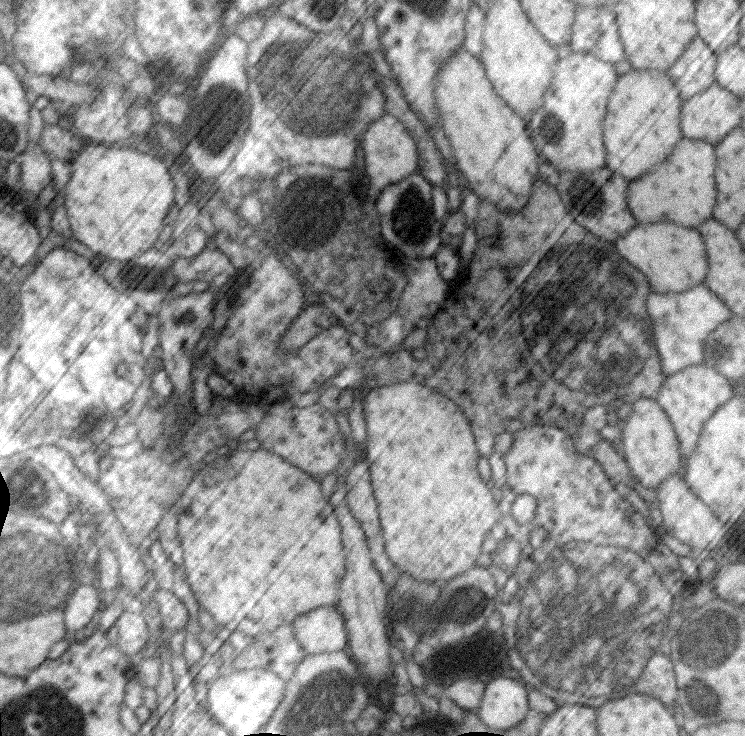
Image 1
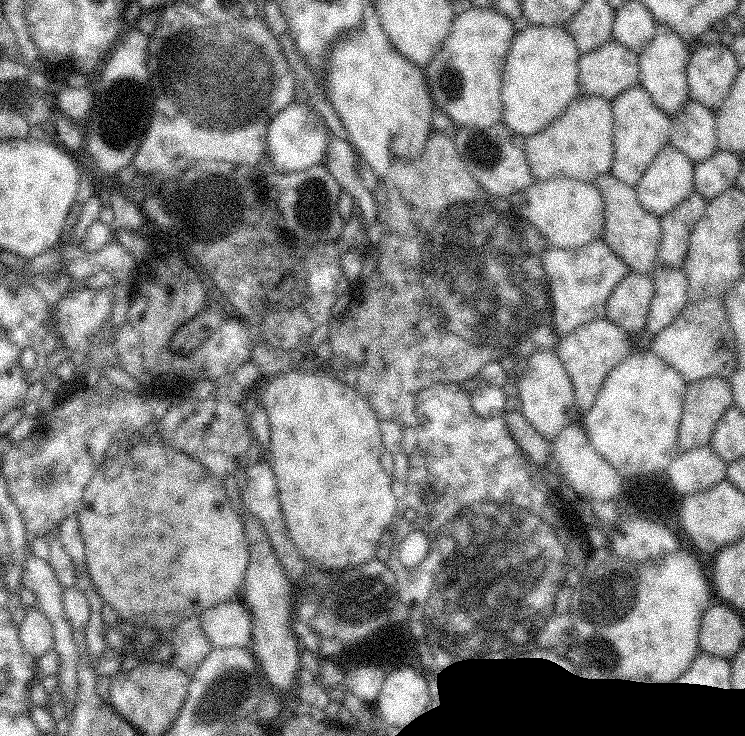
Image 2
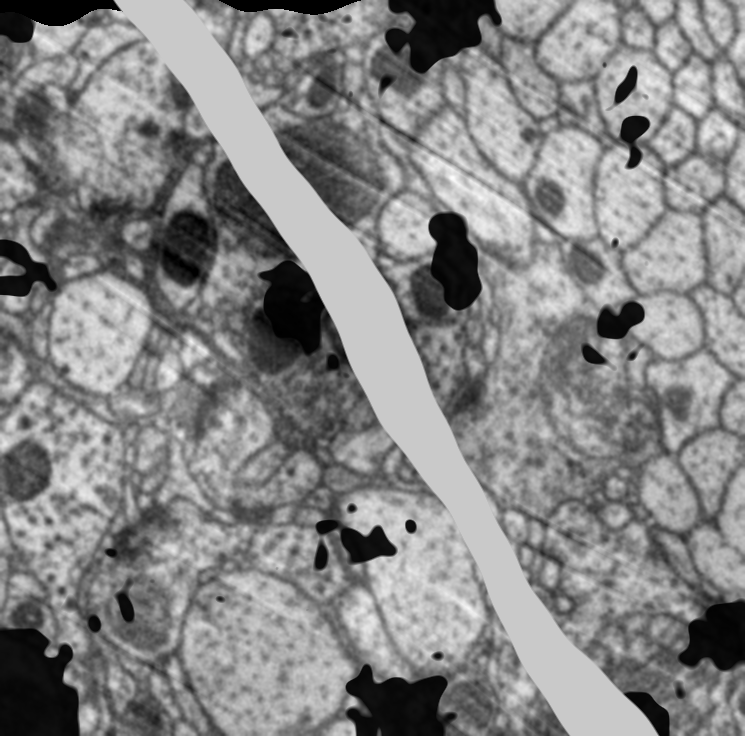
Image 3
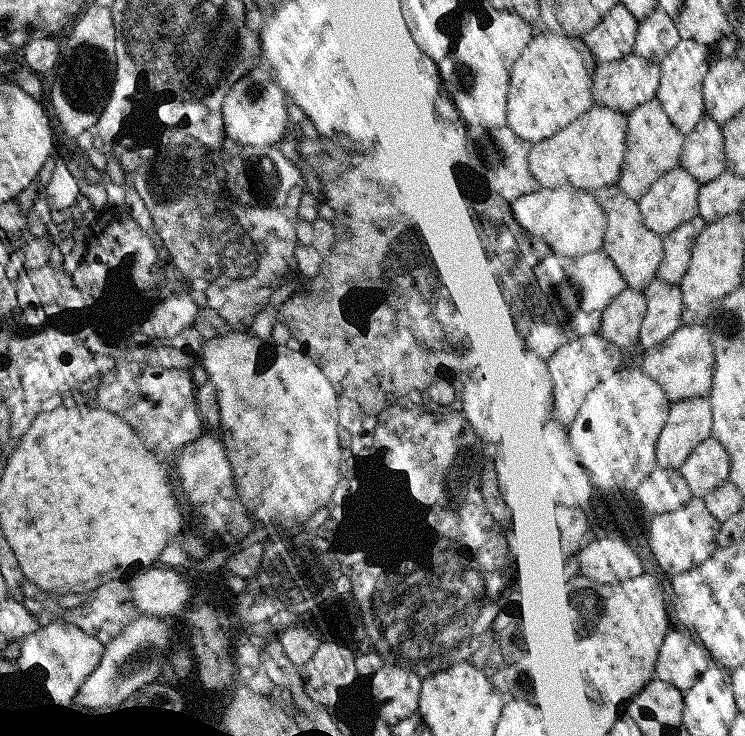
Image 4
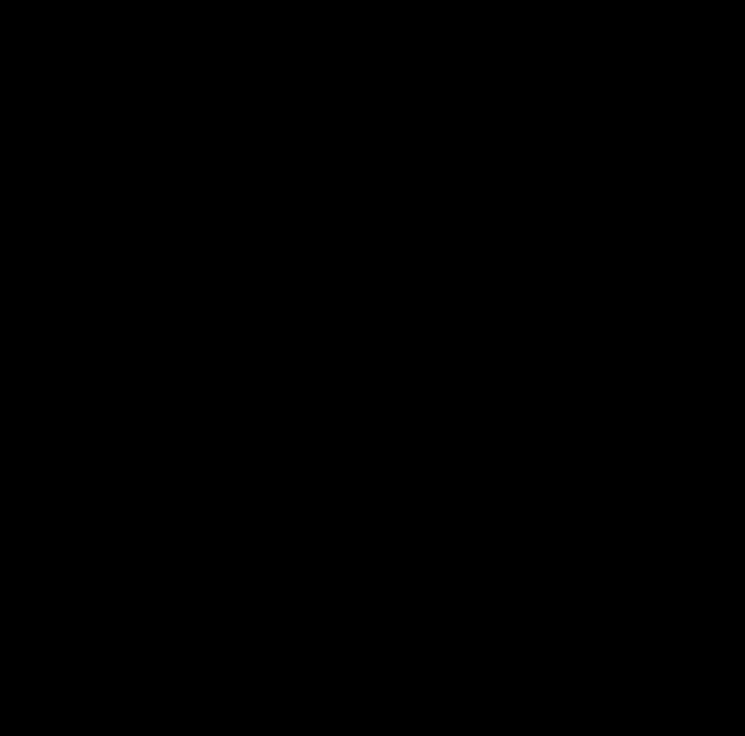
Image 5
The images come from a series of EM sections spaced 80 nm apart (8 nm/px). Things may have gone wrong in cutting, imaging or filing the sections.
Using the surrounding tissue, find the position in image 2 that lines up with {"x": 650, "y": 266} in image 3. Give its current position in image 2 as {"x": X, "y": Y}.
{"x": 554, "y": 147}

